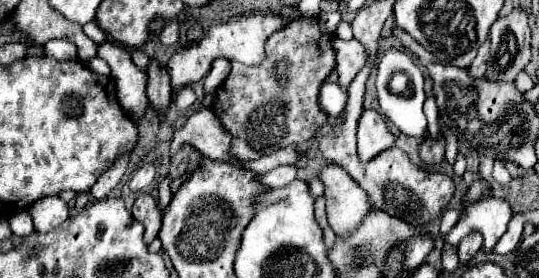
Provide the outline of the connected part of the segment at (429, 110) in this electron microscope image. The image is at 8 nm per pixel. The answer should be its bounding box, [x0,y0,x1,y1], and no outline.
[424,76,440,136]

